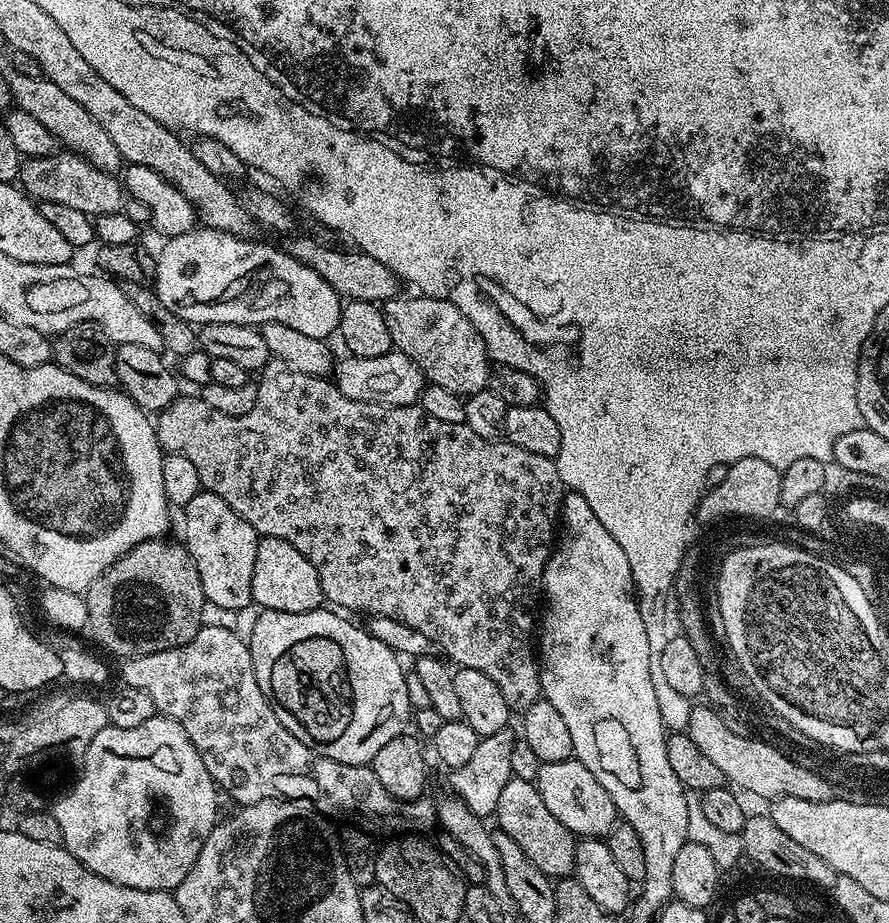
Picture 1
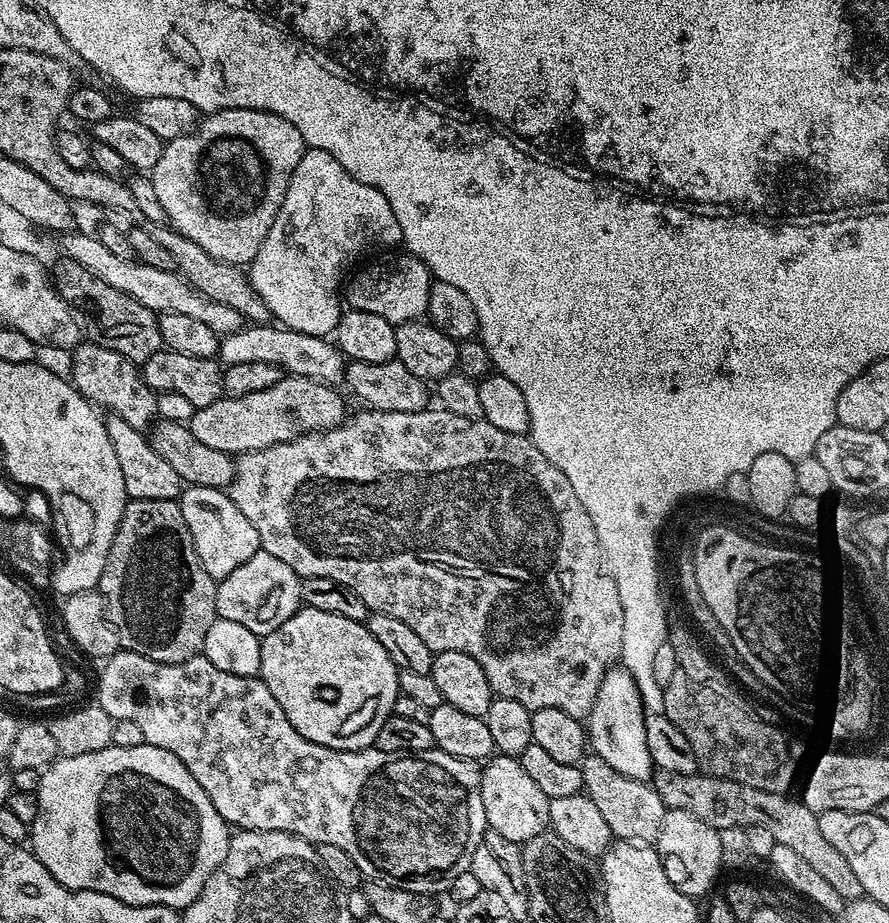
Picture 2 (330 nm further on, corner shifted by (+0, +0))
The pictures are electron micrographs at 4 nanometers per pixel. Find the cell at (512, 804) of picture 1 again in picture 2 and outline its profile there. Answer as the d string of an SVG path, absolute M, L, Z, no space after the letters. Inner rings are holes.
M493 755L483 765L480 773L482 806L486 806L486 822L489 829L510 842L523 845L530 838L549 827L548 796L538 790L538 785L522 770L519 759L514 756Z

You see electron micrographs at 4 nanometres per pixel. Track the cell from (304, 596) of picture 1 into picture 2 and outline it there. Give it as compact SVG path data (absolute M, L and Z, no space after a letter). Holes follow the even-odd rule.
M263 550L256 552L234 574L230 574L225 580L219 581L216 585L216 615L219 619L239 622L246 626L256 636L263 638L286 618L290 618L301 607L300 586L302 580L297 576L286 562L274 558L274 554Z

